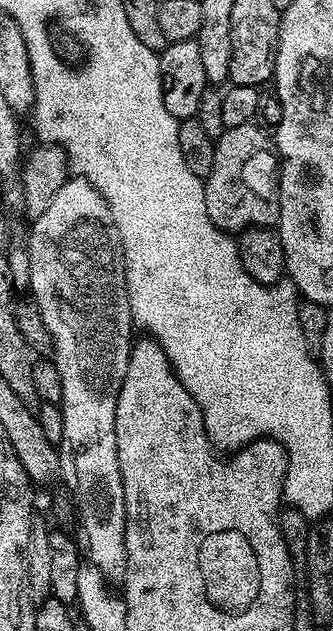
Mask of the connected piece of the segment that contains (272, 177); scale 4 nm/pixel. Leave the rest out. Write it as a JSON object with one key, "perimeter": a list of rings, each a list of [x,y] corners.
{"perimeter":[[[250,123],[225,129],[215,141],[215,163],[211,175],[204,178],[207,215],[215,228],[230,235],[240,235],[247,229],[273,227],[281,219],[281,183],[279,180],[279,158],[274,142],[260,124]]]}

